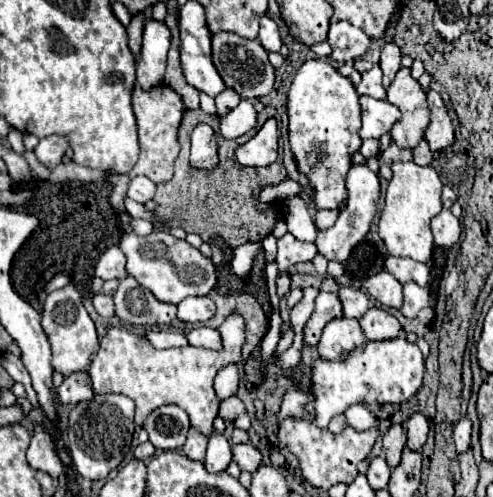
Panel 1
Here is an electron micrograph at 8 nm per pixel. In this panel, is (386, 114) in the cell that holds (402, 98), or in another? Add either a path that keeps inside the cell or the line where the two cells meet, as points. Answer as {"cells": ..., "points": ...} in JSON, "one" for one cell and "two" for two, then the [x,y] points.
{"cells":"two","points":[[386,99],[387,102],[390,102],[401,111],[401,119],[396,124],[393,124],[389,133]]}

